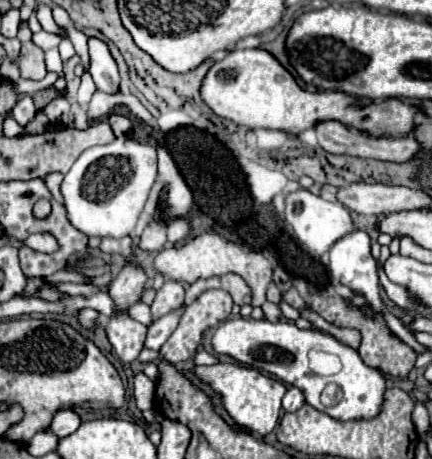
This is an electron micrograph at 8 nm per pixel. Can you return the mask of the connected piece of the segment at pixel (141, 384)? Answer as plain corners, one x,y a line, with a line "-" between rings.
139,372
134,377
134,397
136,403
138,403
138,409
146,411
153,407
155,385
154,383
143,373

